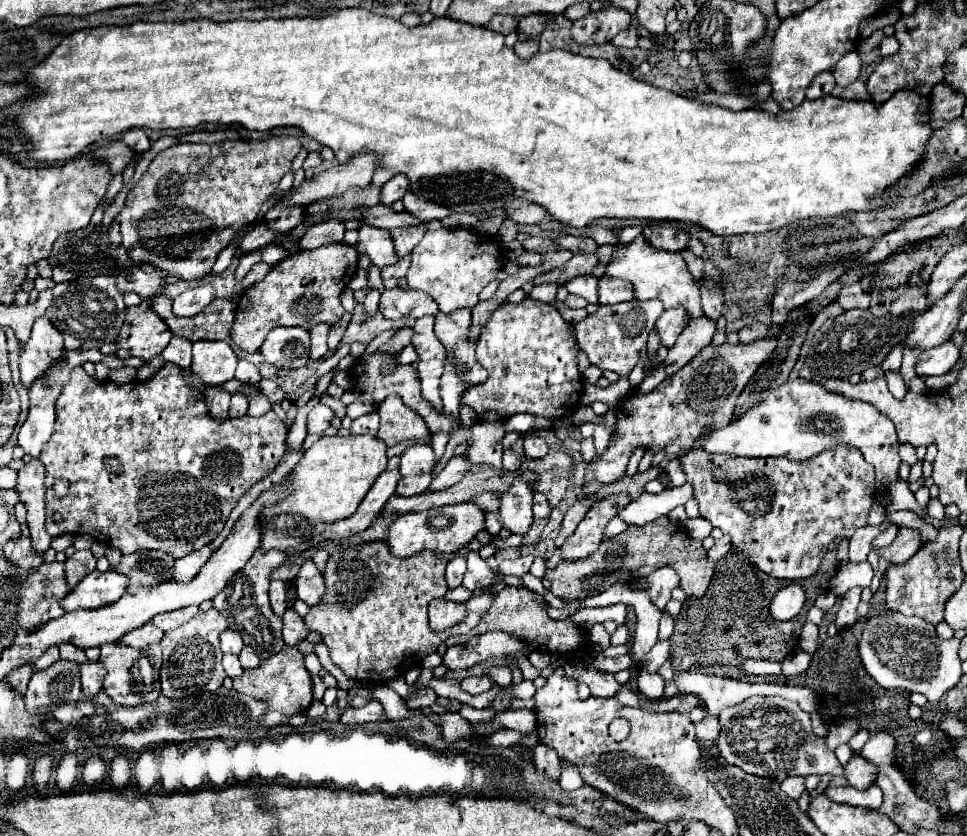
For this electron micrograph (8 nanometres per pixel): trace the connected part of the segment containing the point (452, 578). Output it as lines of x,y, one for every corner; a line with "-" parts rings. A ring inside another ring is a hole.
457,555
447,563
447,585
455,589
457,585
461,585
463,575
465,575
465,557

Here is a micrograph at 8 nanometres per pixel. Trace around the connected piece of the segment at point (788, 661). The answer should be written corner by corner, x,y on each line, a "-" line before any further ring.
797,649
797,653
791,653
781,661
781,671
783,671
783,675
803,673
809,667
809,661
811,661
811,655

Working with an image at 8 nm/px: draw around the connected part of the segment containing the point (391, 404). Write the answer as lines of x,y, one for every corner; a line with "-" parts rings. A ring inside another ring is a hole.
389,395
381,403
379,417
381,417
381,427
377,437
383,439
389,447
405,439
425,441
431,437
431,431
423,423
423,417
419,417
415,411
405,407
399,395

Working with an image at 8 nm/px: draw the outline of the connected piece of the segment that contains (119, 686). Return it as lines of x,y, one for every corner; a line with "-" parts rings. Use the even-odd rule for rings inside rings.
105,643
101,647
101,659
99,661
105,663
105,667
107,667
103,689
115,703
125,705
125,707
135,707
141,703
155,701
159,697
161,687
159,687
159,667
157,667
155,657
145,657
145,653
141,649
133,649
133,647
121,645
121,643
-
143,661
147,665
149,663
151,665
143,667

